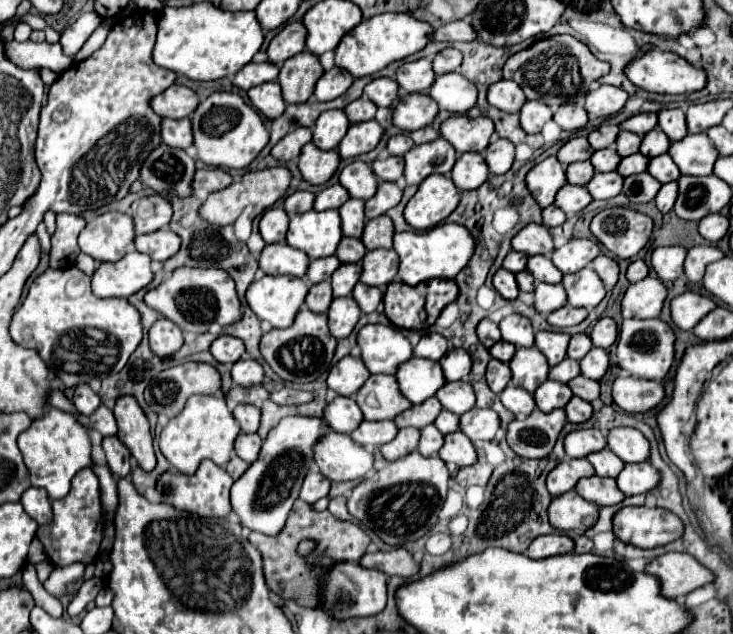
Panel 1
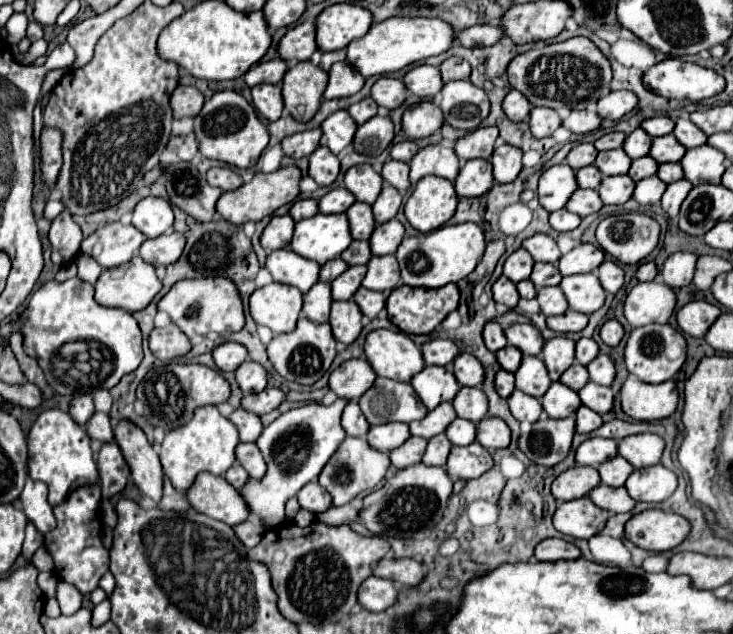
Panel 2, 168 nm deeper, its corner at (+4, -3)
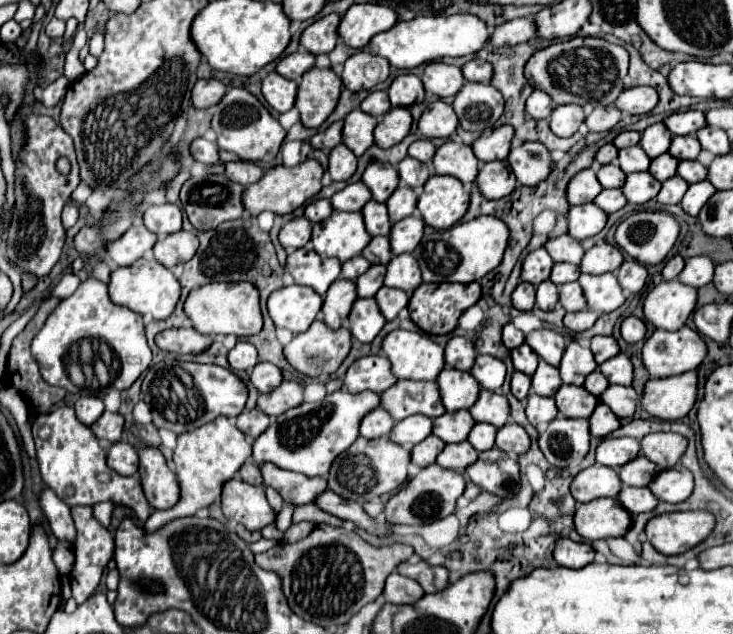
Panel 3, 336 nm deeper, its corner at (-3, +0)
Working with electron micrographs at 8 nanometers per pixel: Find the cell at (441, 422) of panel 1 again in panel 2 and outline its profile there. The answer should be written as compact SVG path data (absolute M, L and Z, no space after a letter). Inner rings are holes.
M456 418L456 422L450 422L450 428L446 428L446 438L450 438L454 446L468 446L476 438L476 426L470 420Z

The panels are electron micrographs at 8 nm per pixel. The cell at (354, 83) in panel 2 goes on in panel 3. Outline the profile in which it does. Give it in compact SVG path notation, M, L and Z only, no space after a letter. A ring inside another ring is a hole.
M359 51L357 55L347 59L341 81L349 91L371 89L389 77L389 69L391 65L387 59L375 57L367 51Z

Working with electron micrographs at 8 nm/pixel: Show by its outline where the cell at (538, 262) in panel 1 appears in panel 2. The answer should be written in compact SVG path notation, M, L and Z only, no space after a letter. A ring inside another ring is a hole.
M536 262L530 280L534 282L536 288L544 288L544 286L558 286L562 276L560 276L560 272L558 272L558 268L554 264Z

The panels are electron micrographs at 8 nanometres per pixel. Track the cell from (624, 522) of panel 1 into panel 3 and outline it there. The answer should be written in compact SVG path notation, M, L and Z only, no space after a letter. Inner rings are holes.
M709 511L663 513L647 523L651 545L663 555L679 555L703 543L715 527L715 515Z

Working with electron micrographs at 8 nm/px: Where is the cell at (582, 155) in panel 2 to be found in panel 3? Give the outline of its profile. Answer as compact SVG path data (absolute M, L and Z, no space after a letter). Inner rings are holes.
M609 143L609 145L605 145L605 147L599 149L599 153L597 153L597 157L595 157L595 165L613 163L613 161L617 159L617 155L619 155L619 149L613 147L613 143Z

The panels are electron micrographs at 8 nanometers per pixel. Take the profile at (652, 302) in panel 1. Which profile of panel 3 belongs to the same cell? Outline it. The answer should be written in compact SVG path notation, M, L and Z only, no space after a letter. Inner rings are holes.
M679 279L663 281L653 291L649 291L649 295L645 297L645 319L651 321L659 329L677 331L687 323L687 319L693 315L695 307L697 307L697 289L683 285Z

